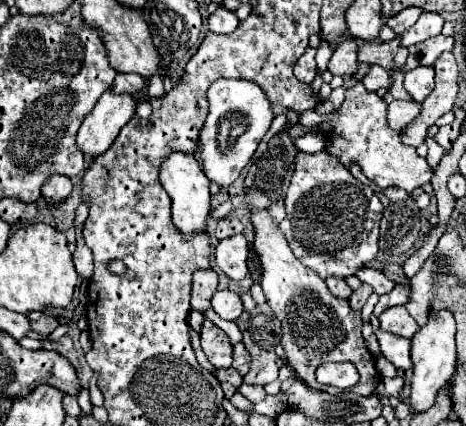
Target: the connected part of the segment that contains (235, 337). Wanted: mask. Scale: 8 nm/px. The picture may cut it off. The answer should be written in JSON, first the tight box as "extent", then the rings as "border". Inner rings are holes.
{"extent":[203,308,243,345],"border":[[[211,308],[203,312],[204,318],[211,320],[215,325],[227,333],[232,345],[235,345],[238,342],[241,342],[243,339],[242,333],[239,327],[231,321],[226,321],[215,313]]]}

